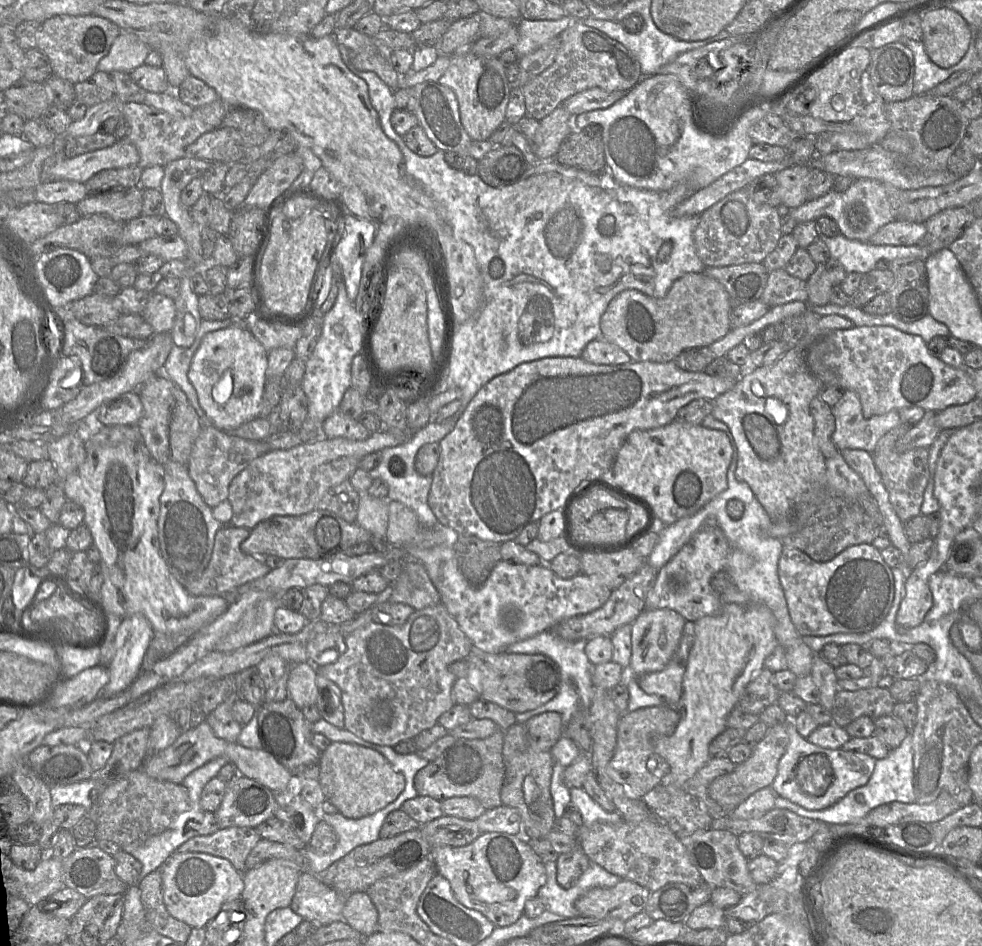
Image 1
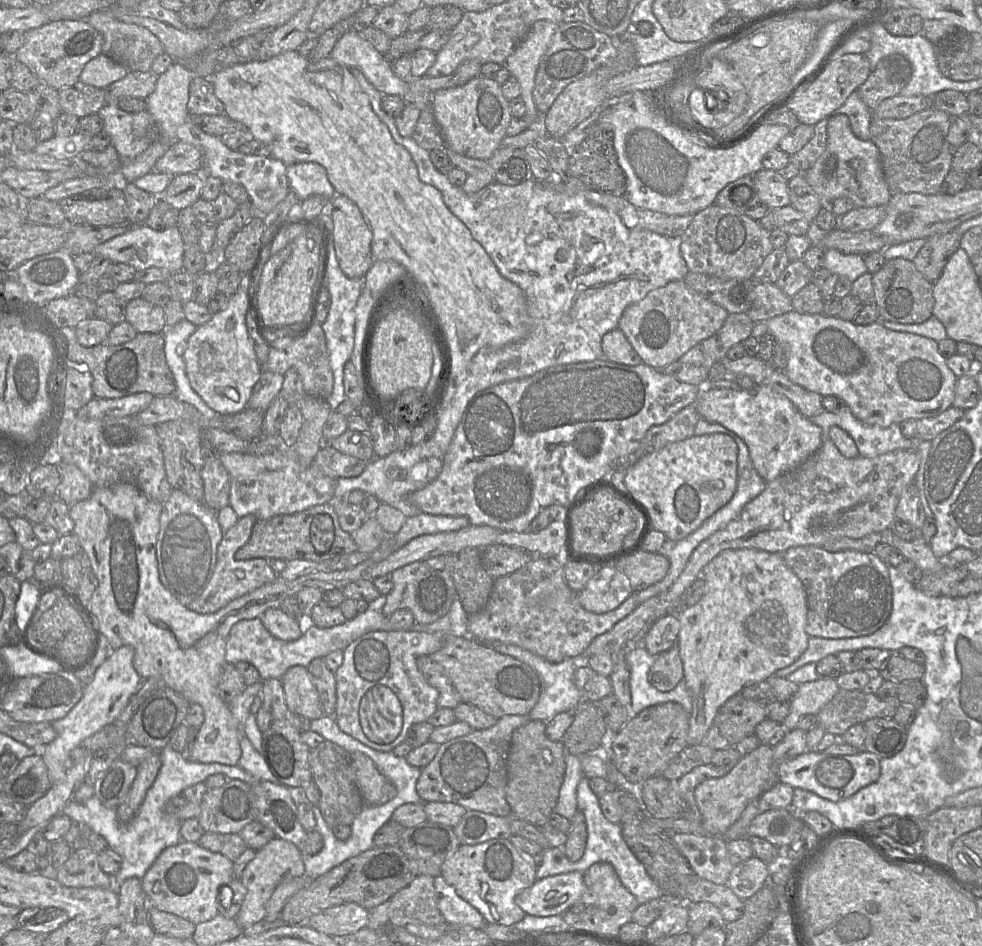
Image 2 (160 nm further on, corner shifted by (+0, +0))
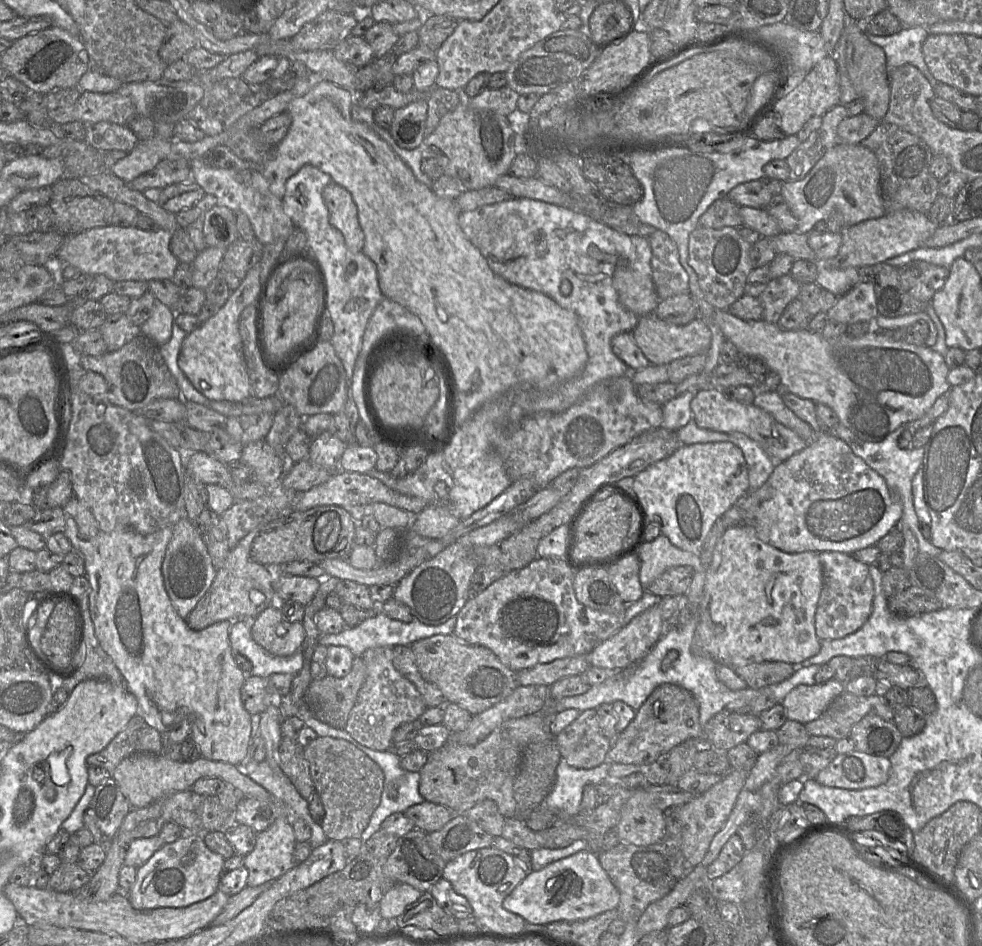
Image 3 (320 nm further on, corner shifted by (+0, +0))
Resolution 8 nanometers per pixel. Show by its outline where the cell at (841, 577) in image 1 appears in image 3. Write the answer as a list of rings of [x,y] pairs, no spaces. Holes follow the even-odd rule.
[[[838,551],[817,552],[823,585],[815,613],[815,630],[820,640],[843,638],[860,629],[872,612],[874,583],[869,565]]]

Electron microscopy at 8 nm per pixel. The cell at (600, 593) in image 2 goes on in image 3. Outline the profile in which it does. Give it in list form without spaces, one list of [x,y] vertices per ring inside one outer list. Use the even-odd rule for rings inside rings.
[[[637,554],[625,557],[607,571],[624,603],[630,604],[641,598],[645,589],[639,578],[640,560]]]

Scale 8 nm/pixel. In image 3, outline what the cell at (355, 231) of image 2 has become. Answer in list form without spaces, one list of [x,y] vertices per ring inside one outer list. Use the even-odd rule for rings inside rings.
[[[332,182],[324,188],[322,196],[329,211],[331,225],[342,233],[345,244],[351,252],[361,252],[365,235],[360,226],[357,206],[351,193]]]

